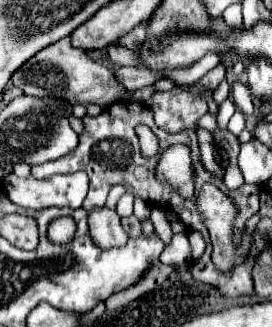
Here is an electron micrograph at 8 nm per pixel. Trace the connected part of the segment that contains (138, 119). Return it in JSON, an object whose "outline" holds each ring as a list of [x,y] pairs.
{"outline":[[[116,102],[116,104],[108,106],[102,114],[98,114],[98,116],[94,116],[94,118],[92,118],[92,116],[84,116],[82,120],[84,120],[86,130],[80,134],[80,144],[78,144],[78,148],[72,150],[72,154],[68,154],[66,158],[60,158],[60,160],[54,160],[54,162],[46,162],[46,164],[42,164],[42,166],[34,166],[34,168],[32,168],[32,176],[34,176],[34,178],[42,180],[42,178],[50,178],[50,176],[54,176],[54,174],[72,174],[72,172],[84,170],[84,172],[88,174],[88,178],[90,178],[90,192],[88,192],[88,196],[86,196],[86,200],[84,200],[82,206],[84,206],[88,212],[94,210],[94,208],[104,206],[104,204],[106,204],[106,198],[108,198],[108,190],[110,190],[112,186],[124,182],[124,184],[128,184],[128,186],[132,188],[132,192],[134,192],[136,196],[140,196],[142,200],[146,200],[146,202],[150,202],[150,204],[156,204],[156,206],[162,206],[162,208],[166,208],[166,210],[176,212],[176,216],[178,216],[190,230],[198,230],[198,232],[204,234],[204,238],[208,238],[206,224],[202,222],[202,216],[200,216],[200,212],[198,212],[198,208],[196,208],[198,192],[200,192],[200,188],[202,188],[204,184],[208,184],[208,182],[210,182],[210,184],[216,184],[216,186],[222,188],[226,194],[228,194],[228,188],[224,186],[222,180],[210,176],[210,174],[204,170],[204,166],[202,166],[202,162],[200,162],[200,156],[198,156],[198,158],[194,158],[194,162],[192,162],[194,174],[196,174],[196,178],[198,178],[196,196],[190,198],[190,200],[182,200],[182,202],[180,202],[180,194],[178,194],[174,188],[170,188],[166,182],[154,178],[154,166],[156,166],[158,156],[154,156],[154,158],[144,158],[144,156],[140,154],[140,146],[138,146],[138,138],[136,138],[134,126],[136,126],[136,124],[150,124],[152,132],[154,132],[154,134],[158,136],[158,140],[160,140],[162,150],[168,148],[168,146],[172,146],[172,144],[186,144],[186,146],[190,148],[190,152],[196,156],[196,154],[200,154],[200,152],[198,152],[198,140],[196,140],[198,136],[196,136],[194,130],[184,130],[184,132],[178,132],[178,134],[168,134],[168,132],[160,130],[160,128],[154,124],[154,118],[152,118],[152,114],[150,114],[150,108],[144,106],[144,104],[140,104],[140,102]]]}

